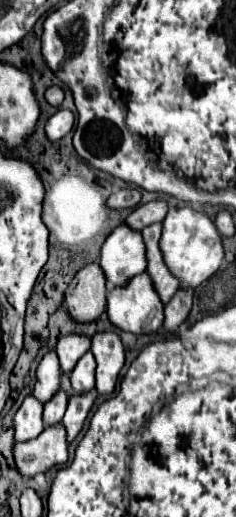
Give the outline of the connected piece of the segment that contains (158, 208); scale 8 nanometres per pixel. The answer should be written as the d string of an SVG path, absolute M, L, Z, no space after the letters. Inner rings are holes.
M153 200L153 202L147 202L147 204L141 204L137 206L125 220L125 224L129 224L131 228L135 230L143 230L145 226L153 224L153 222L161 222L167 214L169 206L165 200Z

